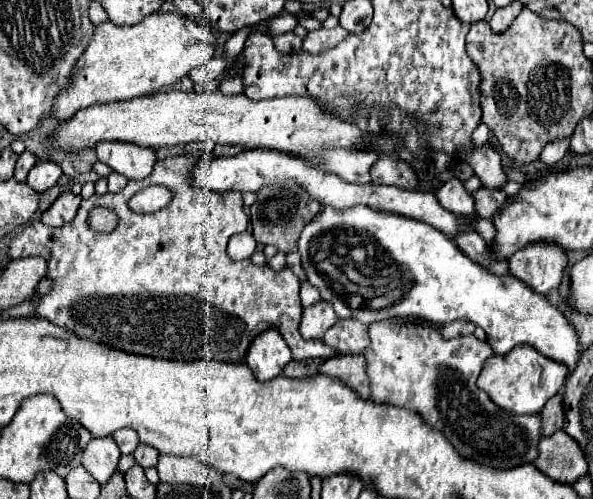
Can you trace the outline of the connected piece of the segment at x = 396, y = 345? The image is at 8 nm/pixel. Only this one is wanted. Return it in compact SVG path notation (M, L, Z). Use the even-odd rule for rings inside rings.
M382 320L368 326L370 332L370 346L364 350L366 370L370 378L370 392L372 400L378 404L392 404L400 408L412 408L422 414L422 418L434 430L442 432L450 444L454 444L456 452L462 458L468 458L476 464L484 464L496 470L502 468L516 468L520 464L528 464L536 458L536 446L542 438L540 434L540 416L518 416L508 414L494 406L494 402L476 386L478 374L482 364L494 354L488 342L476 340L476 336L464 336L454 340L442 340L440 330L432 324L416 324L404 322L402 326L396 320Z

